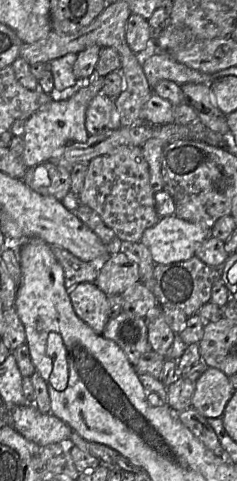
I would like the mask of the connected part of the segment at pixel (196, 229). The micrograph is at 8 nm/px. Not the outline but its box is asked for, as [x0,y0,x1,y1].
[140,215,210,265]

